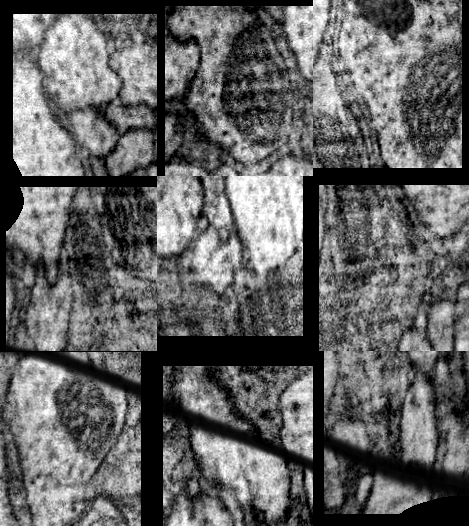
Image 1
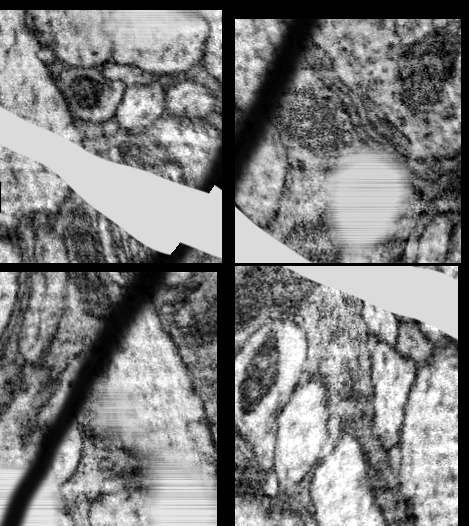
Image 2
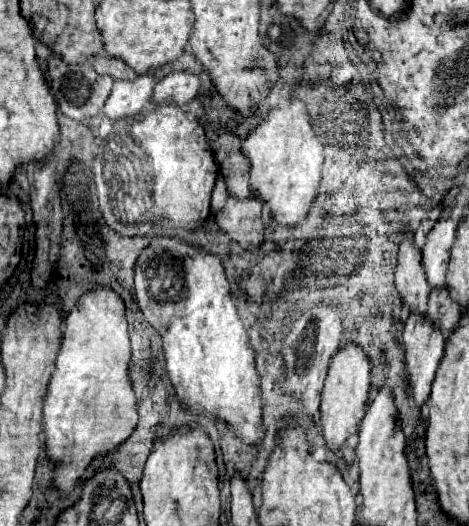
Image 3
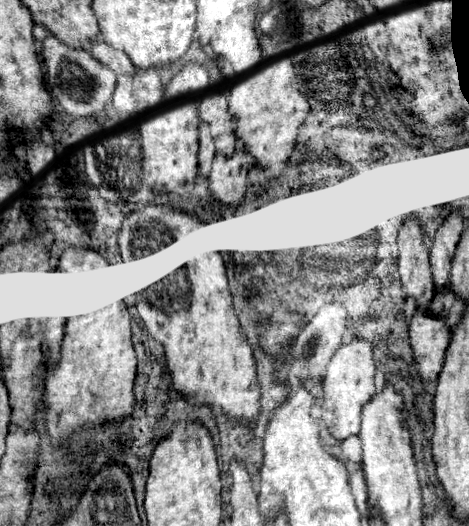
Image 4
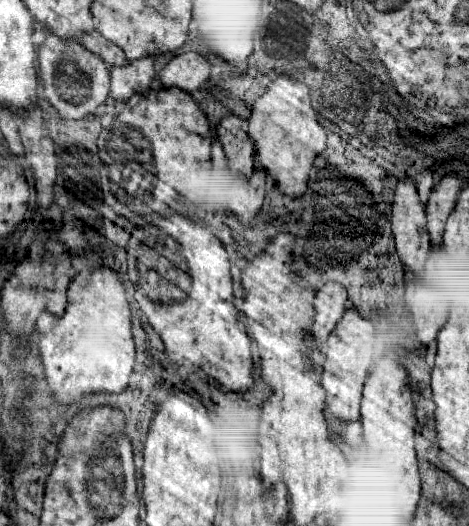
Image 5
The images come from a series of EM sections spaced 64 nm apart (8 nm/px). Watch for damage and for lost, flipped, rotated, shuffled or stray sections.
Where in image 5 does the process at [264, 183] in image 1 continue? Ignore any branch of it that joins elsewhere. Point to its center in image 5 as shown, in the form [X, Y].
[288, 136]

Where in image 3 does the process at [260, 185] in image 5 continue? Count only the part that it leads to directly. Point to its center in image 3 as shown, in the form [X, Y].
[243, 221]

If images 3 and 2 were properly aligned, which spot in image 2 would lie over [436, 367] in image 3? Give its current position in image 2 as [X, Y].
[408, 378]

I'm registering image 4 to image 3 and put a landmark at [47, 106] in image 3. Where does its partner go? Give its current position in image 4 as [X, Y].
[47, 99]

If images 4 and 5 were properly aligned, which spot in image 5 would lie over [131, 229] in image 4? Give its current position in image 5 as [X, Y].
[141, 251]

